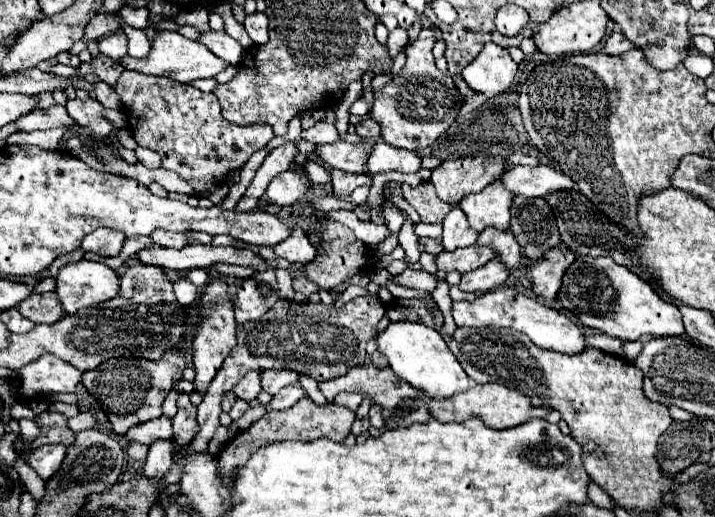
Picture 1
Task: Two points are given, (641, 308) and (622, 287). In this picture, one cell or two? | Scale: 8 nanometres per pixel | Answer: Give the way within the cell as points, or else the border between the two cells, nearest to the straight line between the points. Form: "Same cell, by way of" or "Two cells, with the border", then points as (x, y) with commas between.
Same cell, by way of (638, 311)

